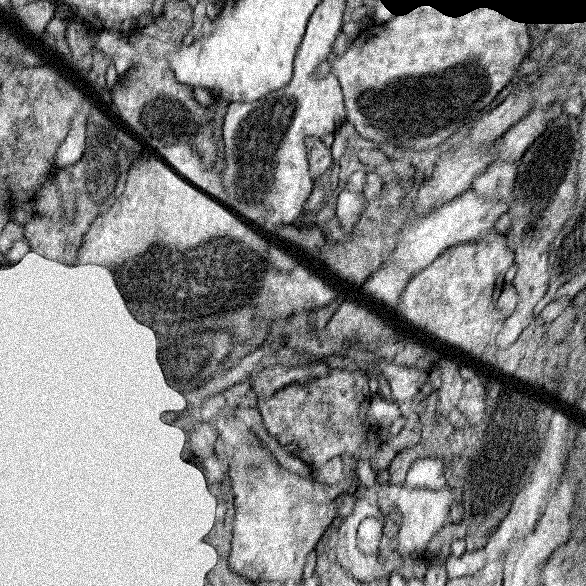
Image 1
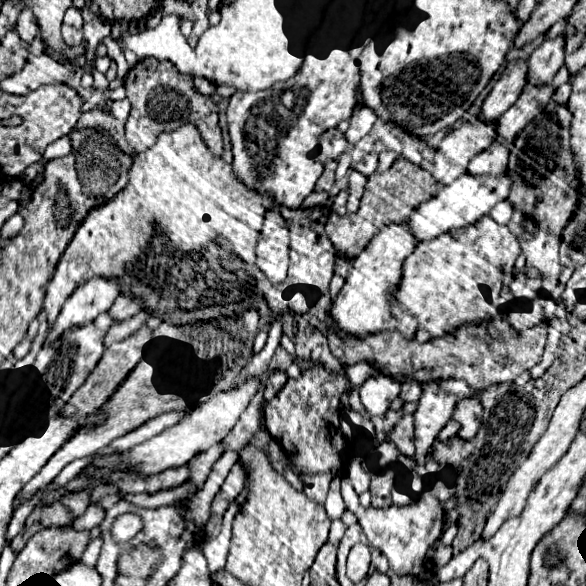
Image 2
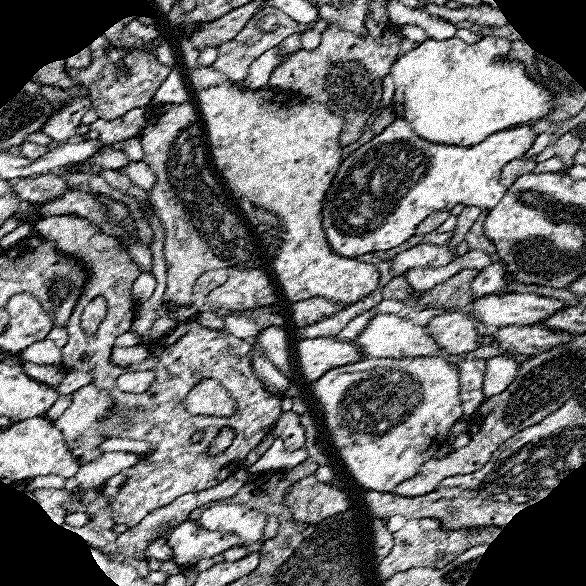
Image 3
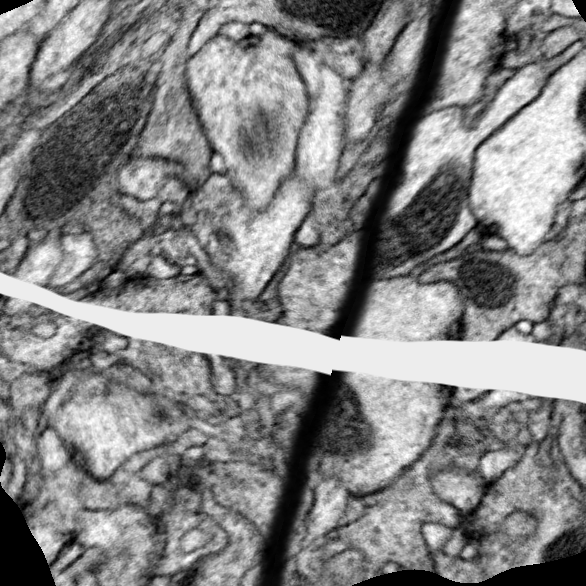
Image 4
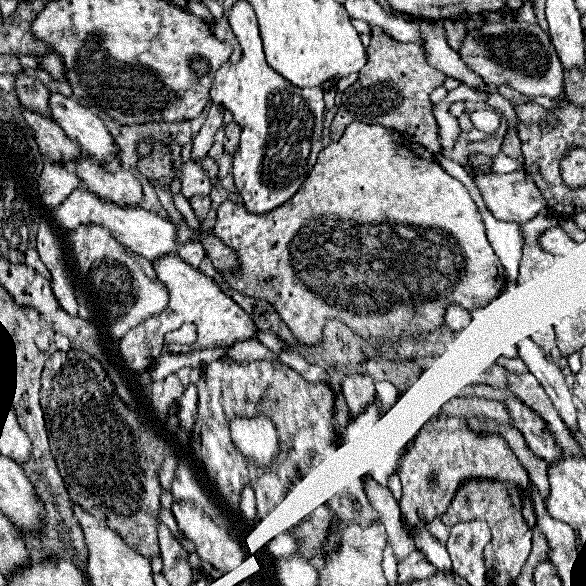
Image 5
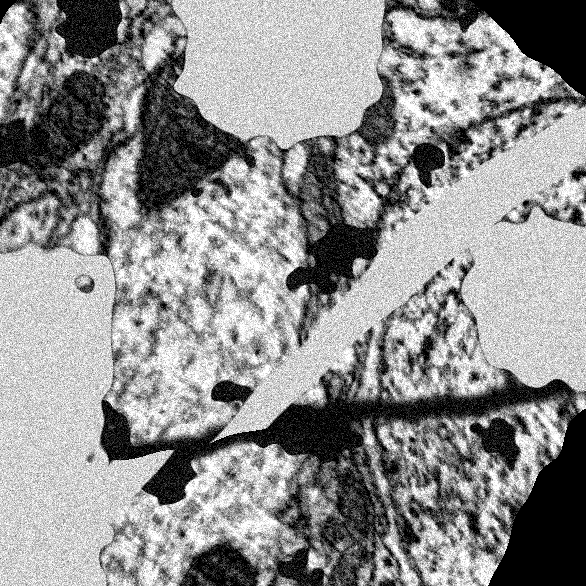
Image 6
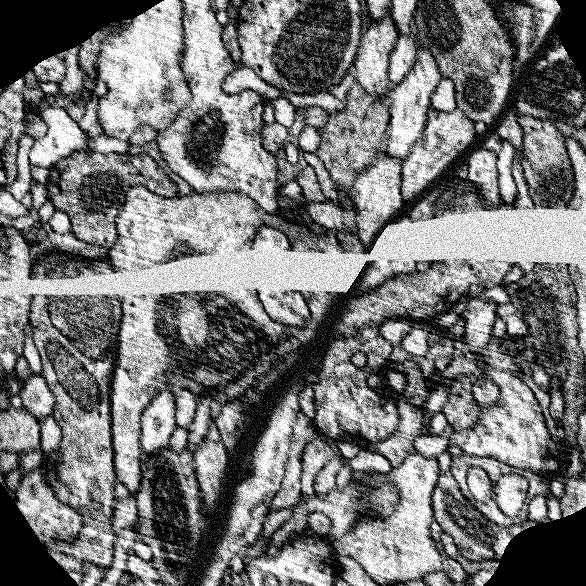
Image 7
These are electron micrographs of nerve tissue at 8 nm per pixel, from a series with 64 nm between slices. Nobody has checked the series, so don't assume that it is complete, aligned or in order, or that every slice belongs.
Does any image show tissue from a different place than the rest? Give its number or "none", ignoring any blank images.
6

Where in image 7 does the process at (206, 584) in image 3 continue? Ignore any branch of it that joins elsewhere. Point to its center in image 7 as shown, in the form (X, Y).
(575, 504)

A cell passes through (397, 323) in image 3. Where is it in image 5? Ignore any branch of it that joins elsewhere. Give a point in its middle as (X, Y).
(152, 236)

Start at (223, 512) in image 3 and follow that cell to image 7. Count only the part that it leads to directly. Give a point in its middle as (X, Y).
(486, 392)

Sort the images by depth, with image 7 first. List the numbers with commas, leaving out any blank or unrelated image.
7, 2, 1, 4, 5, 3

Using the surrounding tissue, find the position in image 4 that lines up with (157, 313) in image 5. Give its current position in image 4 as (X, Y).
(245, 210)

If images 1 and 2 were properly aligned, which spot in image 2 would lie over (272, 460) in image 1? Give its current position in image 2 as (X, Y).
(271, 465)

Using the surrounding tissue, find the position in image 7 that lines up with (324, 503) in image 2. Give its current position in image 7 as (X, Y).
(414, 455)

